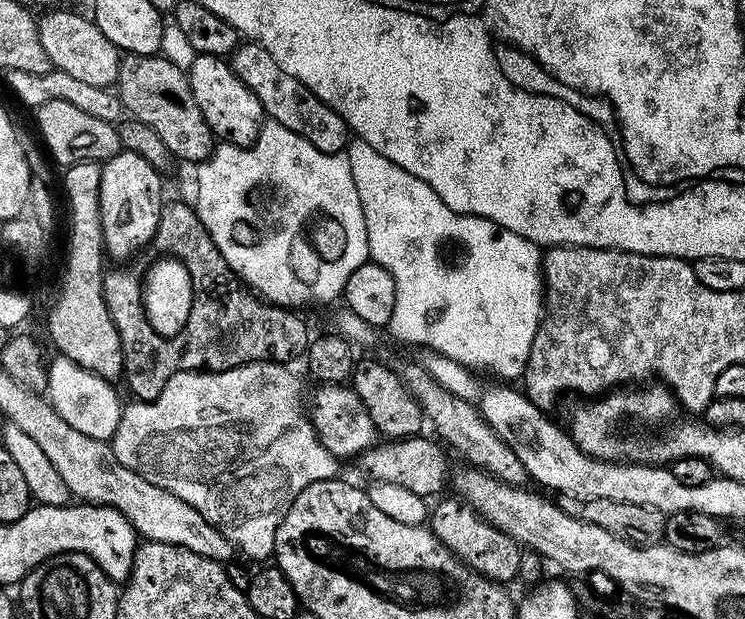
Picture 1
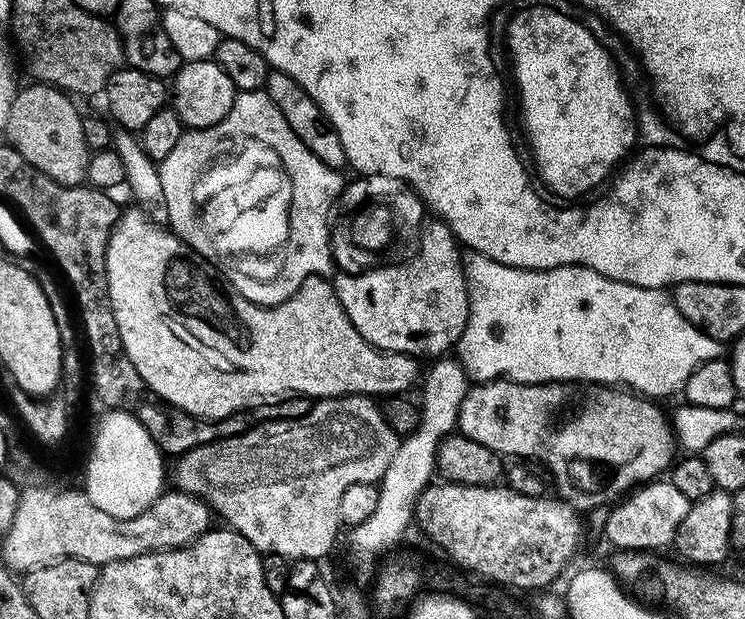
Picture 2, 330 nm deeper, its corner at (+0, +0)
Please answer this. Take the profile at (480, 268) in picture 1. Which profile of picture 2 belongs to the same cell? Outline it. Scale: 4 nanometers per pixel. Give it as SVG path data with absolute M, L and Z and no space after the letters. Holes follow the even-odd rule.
M472 252L464 260L464 283L468 286L468 321L454 349L461 366L468 371L473 381L507 378L520 384L551 384L553 382L591 382L609 386L627 386L648 398L661 398L671 392L679 393L697 366L721 355L721 341L710 338L702 329L696 328L682 314L678 314L676 303L663 288L643 288L611 280L580 264L563 264L557 268L515 268L502 262L494 262L481 252Z

